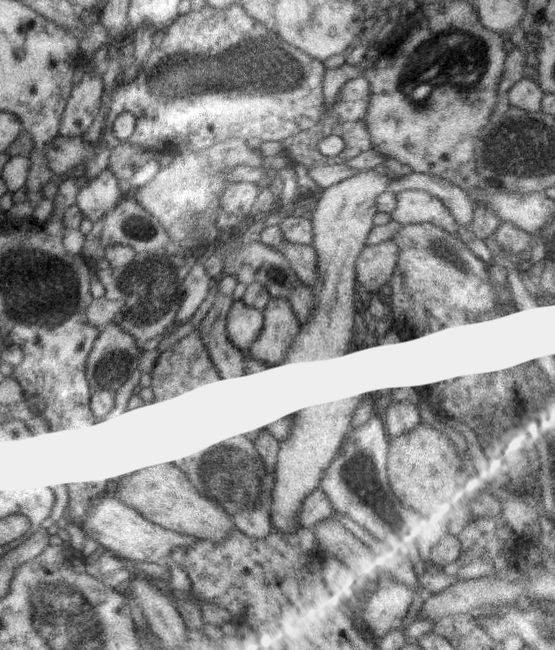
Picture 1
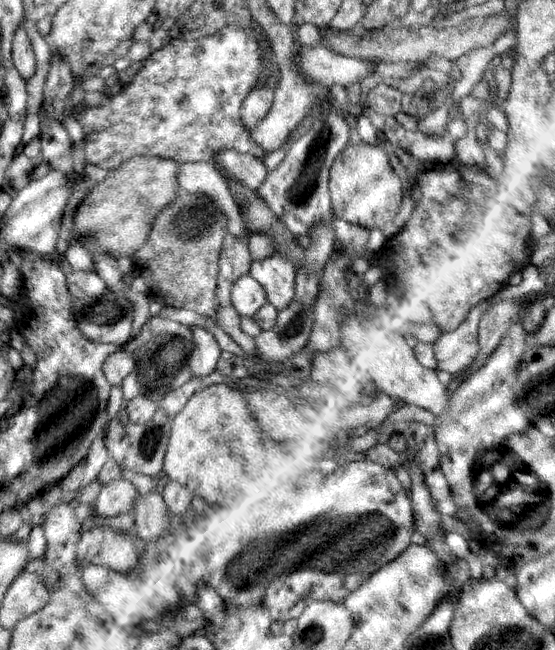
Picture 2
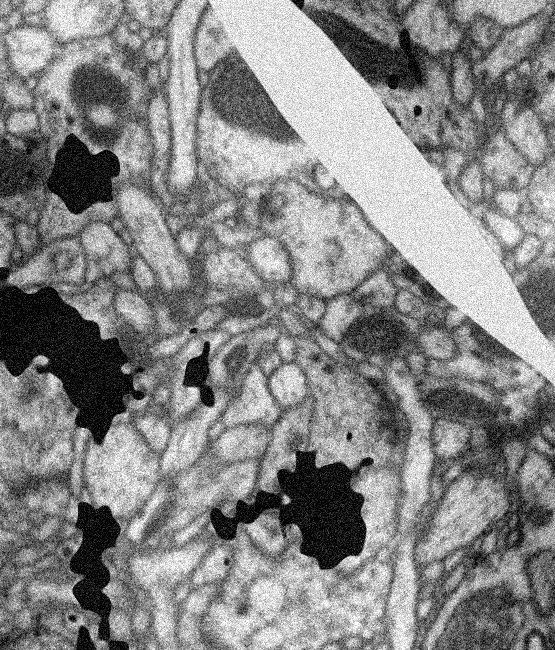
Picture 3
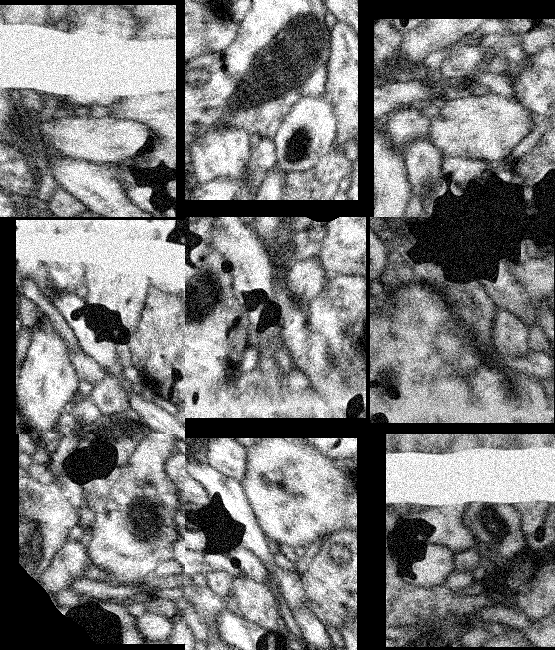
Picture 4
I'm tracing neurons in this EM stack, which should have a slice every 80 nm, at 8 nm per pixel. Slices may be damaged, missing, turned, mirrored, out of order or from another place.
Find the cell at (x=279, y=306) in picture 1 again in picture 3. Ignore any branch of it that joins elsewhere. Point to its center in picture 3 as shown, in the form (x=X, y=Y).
(x=255, y=405)

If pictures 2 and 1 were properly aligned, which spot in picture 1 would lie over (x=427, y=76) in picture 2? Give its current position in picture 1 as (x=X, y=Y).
(x=496, y=562)

